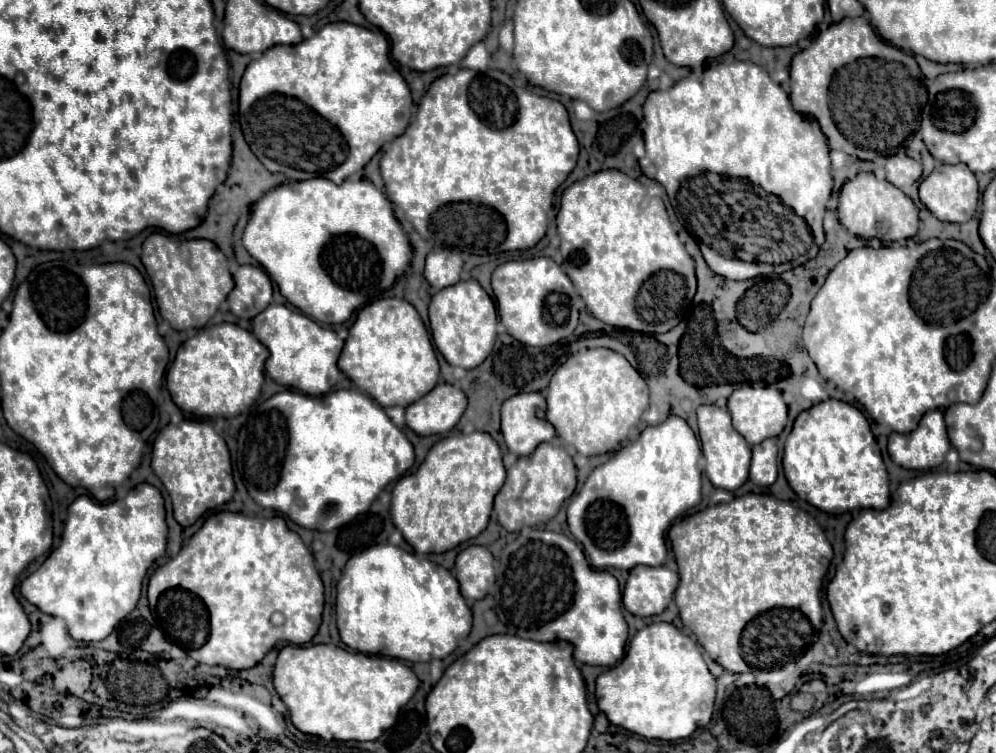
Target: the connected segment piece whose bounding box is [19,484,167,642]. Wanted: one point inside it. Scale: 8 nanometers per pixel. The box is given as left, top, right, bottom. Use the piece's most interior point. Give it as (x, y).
(93, 580)

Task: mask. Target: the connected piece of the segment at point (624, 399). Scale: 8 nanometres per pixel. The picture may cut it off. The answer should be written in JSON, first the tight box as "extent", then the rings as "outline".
{"extent":[543,348,649,456],"outline":[[[593,348],[569,356],[543,392],[547,420],[555,426],[557,436],[583,456],[613,452],[627,440],[629,430],[639,424],[639,416],[649,406],[649,386],[641,374],[609,348]]]}

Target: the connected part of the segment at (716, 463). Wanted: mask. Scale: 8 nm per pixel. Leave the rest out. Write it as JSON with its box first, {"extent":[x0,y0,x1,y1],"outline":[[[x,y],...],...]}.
{"extent":[697,406,751,490],"outline":[[[699,406],[697,408],[699,418],[699,440],[705,456],[705,474],[711,480],[713,486],[723,490],[737,490],[749,476],[749,460],[751,460],[751,446],[745,442],[745,438],[733,428],[731,416],[727,410],[711,406]]]}

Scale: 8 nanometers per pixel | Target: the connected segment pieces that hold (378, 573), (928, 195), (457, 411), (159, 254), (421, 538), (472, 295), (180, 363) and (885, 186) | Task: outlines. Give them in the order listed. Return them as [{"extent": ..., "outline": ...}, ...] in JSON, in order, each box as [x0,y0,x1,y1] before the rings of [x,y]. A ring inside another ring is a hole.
[{"extent":[335,544,471,662],"outline":[[[391,544],[349,558],[337,582],[335,612],[341,640],[349,648],[409,662],[449,656],[471,630],[471,610],[451,572]]]},{"extent":[919,164,979,222],"outline":[[[939,164],[921,184],[919,184],[919,200],[927,206],[927,210],[943,220],[943,222],[969,222],[977,210],[979,188],[975,174],[967,168],[967,164]]]},{"extent":[405,384,467,436],"outline":[[[439,384],[433,392],[413,402],[405,412],[407,426],[419,436],[449,432],[467,408],[463,390],[451,384]]]},{"extent":[141,232,233,330],"outline":[[[153,232],[143,242],[141,262],[153,284],[159,314],[175,330],[203,328],[233,290],[227,258],[211,240],[171,240],[165,234]]]},{"extent":[391,432,505,554],"outline":[[[487,432],[437,442],[417,472],[399,478],[391,492],[391,520],[417,554],[443,554],[487,528],[493,498],[505,482],[501,450]]]},{"extent":[429,280,497,370],"outline":[[[477,280],[457,282],[449,288],[439,290],[429,304],[429,326],[437,350],[445,356],[451,366],[465,370],[477,368],[493,350],[497,338],[497,310],[489,294],[479,286]]]},{"extent":[167,324,269,418],"outline":[[[237,324],[206,327],[185,340],[167,370],[167,390],[173,402],[189,414],[213,418],[233,418],[255,402],[263,384],[263,366],[269,350],[247,330]]]},{"extent":[839,174,919,242],"outline":[[[857,174],[853,180],[847,180],[841,188],[839,194],[839,222],[843,224],[843,228],[859,238],[879,238],[881,242],[899,242],[905,238],[911,238],[917,234],[919,228],[919,210],[913,204],[913,200],[909,196],[905,196],[899,188],[895,188],[893,184],[889,184],[887,180],[877,180],[873,174]]]}]

